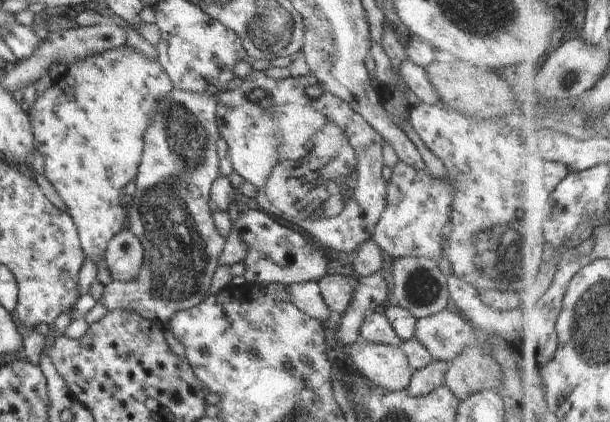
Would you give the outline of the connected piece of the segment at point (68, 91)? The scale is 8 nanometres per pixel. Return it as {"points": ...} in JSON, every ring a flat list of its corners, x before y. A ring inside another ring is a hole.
{"points":[[124,45,97,54,90,54,79,60,73,61,67,67,64,74,55,80,52,80,51,85,37,95,34,105,29,111,28,116,31,126,33,127,33,142,35,149,40,151,44,156,45,176,67,207,66,211,73,219,74,225,76,225,78,230,80,247,82,248,85,257,90,259,94,265,96,265,100,259,105,259,106,247,108,247,110,239,123,230,124,223,129,222,126,207,122,206,122,203,120,202,123,195,122,189,125,185,128,185,130,181,134,181,137,176,138,166,143,154,144,134,149,128,151,120,157,111,159,100,168,96,174,88,175,85,171,83,168,74,163,70,163,67,157,60,149,60,144,53,131,46]]}

